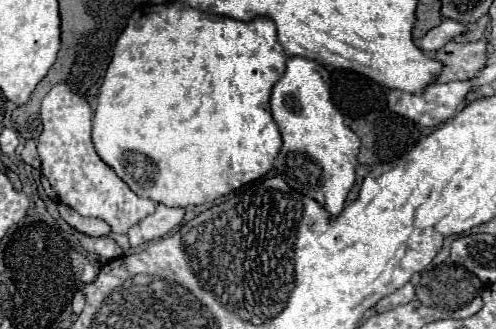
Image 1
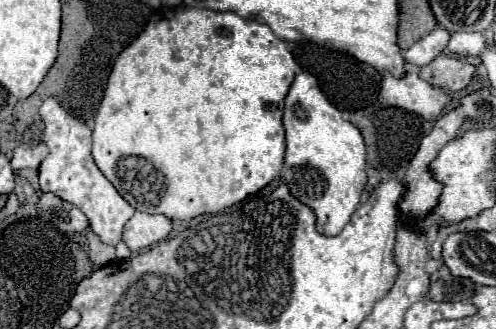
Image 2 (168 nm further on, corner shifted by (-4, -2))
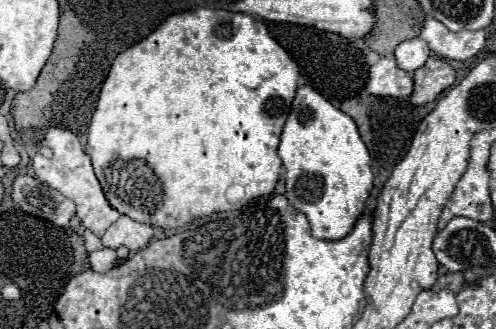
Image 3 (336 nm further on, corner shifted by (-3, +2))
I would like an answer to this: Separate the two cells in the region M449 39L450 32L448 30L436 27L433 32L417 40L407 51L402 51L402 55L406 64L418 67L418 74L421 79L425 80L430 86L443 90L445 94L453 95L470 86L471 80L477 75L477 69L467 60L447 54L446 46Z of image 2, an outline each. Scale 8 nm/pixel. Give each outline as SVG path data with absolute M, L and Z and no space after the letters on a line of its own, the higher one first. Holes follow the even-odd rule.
M436 27L433 32L417 40L407 51L402 51L403 60L406 64L412 64L420 69L441 53L447 52L446 46L449 39L448 30Z
M444 52L420 68L418 74L430 86L453 95L470 86L471 80L477 75L477 69L467 60Z

